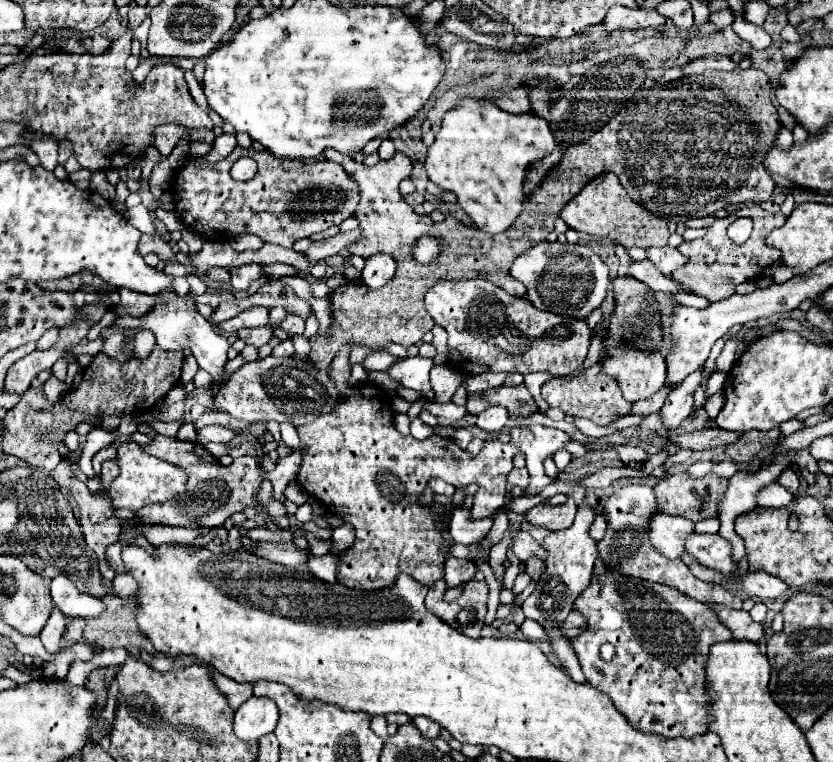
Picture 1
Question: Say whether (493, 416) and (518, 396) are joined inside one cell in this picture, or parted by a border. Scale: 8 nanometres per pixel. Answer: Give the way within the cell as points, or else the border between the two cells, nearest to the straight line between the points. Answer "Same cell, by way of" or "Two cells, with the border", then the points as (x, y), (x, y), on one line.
Two cells, with the border (478, 416), (480, 415), (480, 413), (482, 413), (482, 411), (488, 409), (488, 407), (502, 406), (508, 410), (509, 420), (511, 422)

